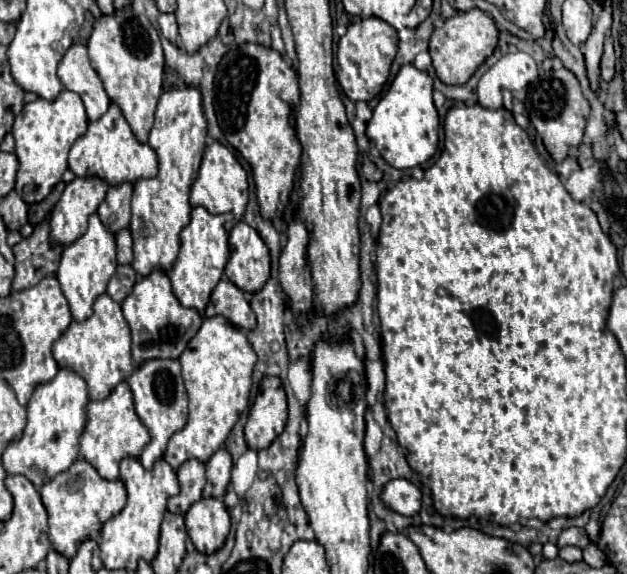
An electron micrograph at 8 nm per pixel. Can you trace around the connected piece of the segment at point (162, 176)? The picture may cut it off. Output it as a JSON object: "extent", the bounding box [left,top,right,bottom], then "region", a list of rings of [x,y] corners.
{"extent":[130,86,206,276],"region":[[[186,86],[168,90],[160,96],[148,144],[156,152],[158,174],[154,178],[136,182],[130,222],[130,234],[134,240],[132,268],[140,276],[148,276],[154,270],[170,272],[180,250],[180,232],[190,222],[190,188],[198,176],[206,146],[206,118],[198,88]]]}

